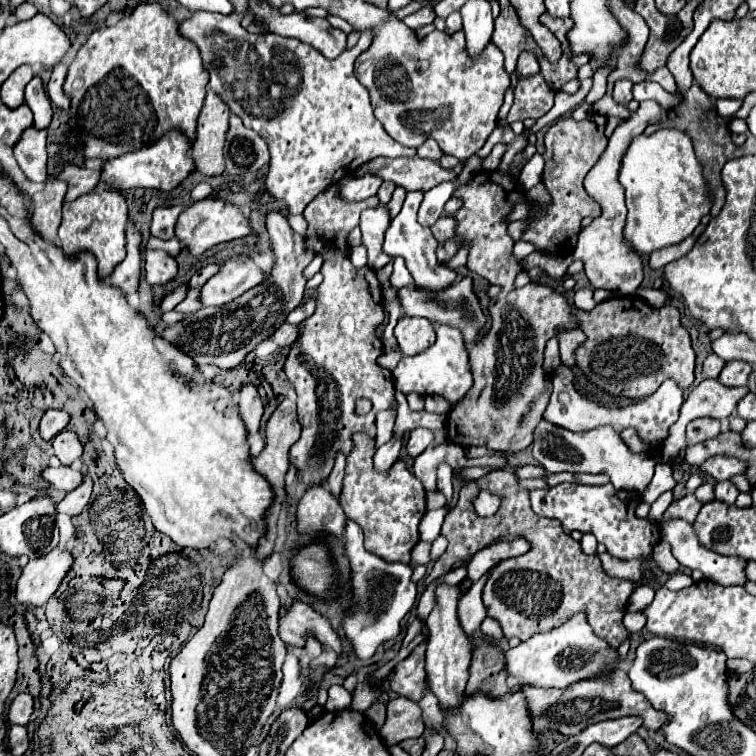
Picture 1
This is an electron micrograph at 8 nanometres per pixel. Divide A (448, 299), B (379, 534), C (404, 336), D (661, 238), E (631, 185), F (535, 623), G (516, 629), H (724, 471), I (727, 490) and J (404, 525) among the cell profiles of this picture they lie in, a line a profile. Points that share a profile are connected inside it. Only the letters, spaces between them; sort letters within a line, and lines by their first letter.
A
B J
C
D E
F G
H
I

